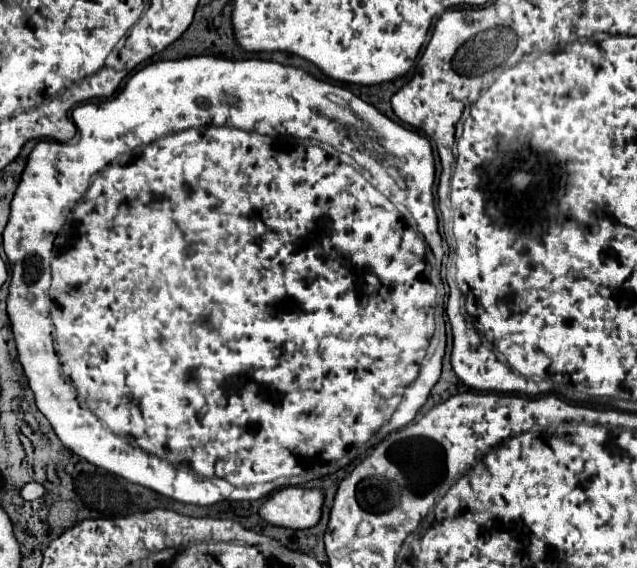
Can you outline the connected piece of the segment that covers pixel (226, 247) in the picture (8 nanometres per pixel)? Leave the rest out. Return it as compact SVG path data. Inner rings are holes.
M212 55L150 63L132 75L116 97L100 103L78 105L72 117L78 129L76 139L68 143L40 141L30 153L24 175L12 199L8 225L2 233L2 247L10 267L8 317L12 323L18 357L28 377L28 385L34 391L38 409L50 421L58 439L72 453L84 457L96 467L102 467L130 483L148 487L168 499L194 505L214 505L218 501L264 499L272 493L274 481L278 481L278 489L286 485L302 485L310 479L330 475L334 473L334 467L340 465L342 469L350 465L390 431L414 421L416 413L426 403L432 387L440 377L446 339L442 333L436 353L430 359L424 359L434 329L446 329L445 312L442 312L445 311L446 289L440 276L445 250L438 231L438 217L434 211L432 195L434 155L432 145L424 135L394 123L376 107L356 97L349 88L337 82L320 81L304 69L280 65L272 60L232 61ZM42 271L46 273L46 279L32 279L36 277L32 273Z

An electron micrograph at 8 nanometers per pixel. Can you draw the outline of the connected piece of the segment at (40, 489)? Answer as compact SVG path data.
M28 483L22 489L22 497L24 499L40 499L44 493L46 493L46 487L40 485L40 483Z

